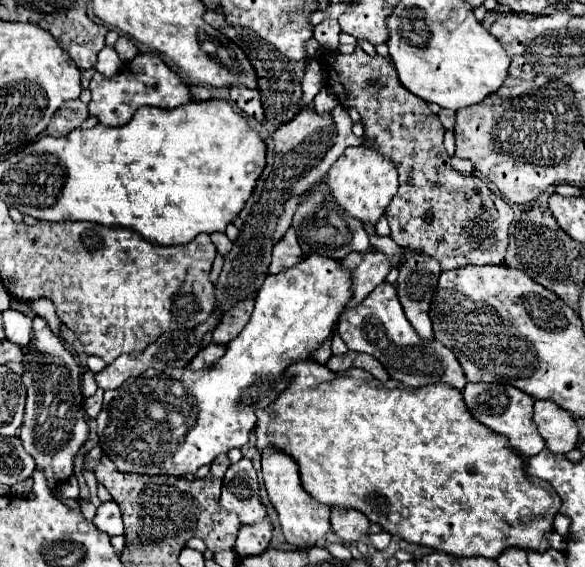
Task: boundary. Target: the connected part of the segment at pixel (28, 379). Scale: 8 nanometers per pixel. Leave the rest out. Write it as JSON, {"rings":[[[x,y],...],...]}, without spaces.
{"rings":[[[43,317],[33,319],[33,339],[25,349],[29,351],[25,351],[25,357],[23,357],[25,371],[21,379],[23,379],[23,385],[27,387],[27,405],[25,405],[25,419],[23,419],[19,437],[23,441],[25,451],[35,459],[35,469],[43,471],[49,489],[57,489],[73,475],[73,461],[89,439],[89,425],[83,415],[83,401],[85,401],[85,395],[81,391],[83,369],[77,357],[65,349],[63,337],[55,335]]]}

